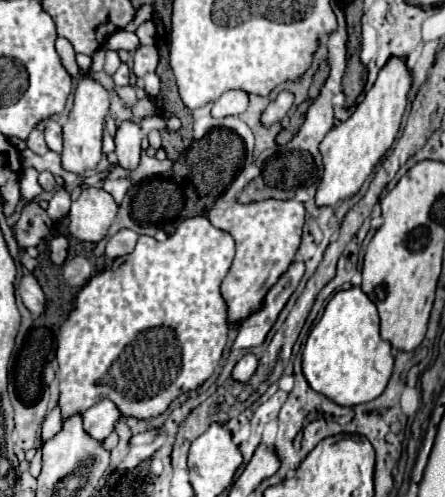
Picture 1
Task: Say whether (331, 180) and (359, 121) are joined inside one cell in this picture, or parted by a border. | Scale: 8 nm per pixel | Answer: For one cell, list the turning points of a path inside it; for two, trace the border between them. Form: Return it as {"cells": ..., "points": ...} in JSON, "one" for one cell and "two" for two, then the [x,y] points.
{"cells":"one","points":[[347,129]]}

